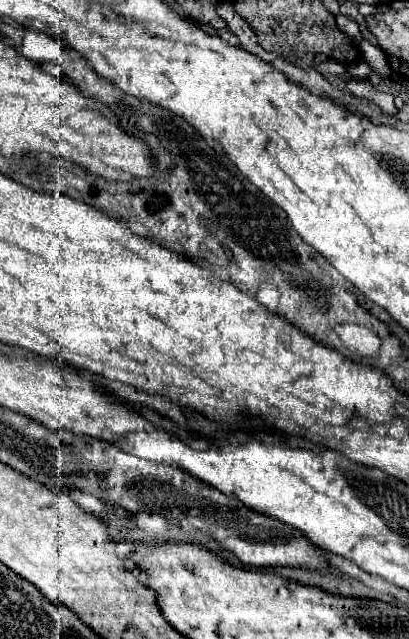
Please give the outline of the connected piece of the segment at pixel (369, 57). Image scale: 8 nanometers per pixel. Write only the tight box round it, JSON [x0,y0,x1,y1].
[360,41,392,77]

